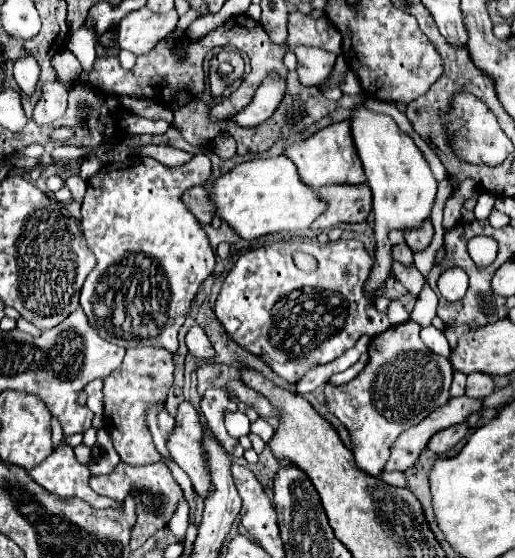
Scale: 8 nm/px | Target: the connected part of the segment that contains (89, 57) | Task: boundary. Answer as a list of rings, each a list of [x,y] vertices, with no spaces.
[[[80,27],[76,31],[70,31],[66,47],[78,57],[78,61],[82,63],[82,73],[78,77],[80,83],[88,83],[88,73],[94,67],[96,61],[96,37],[92,31],[88,31],[86,27]]]

